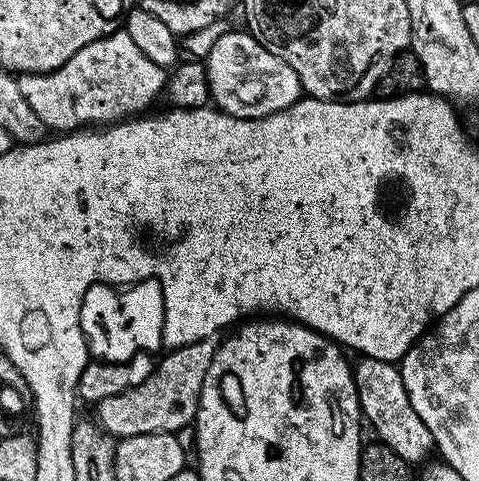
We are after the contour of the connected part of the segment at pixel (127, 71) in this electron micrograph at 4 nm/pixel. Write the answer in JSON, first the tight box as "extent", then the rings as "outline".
{"extent":[17,29,167,133],"outline":[[[124,29],[112,31],[104,35],[99,41],[91,41],[71,61],[63,64],[59,69],[47,72],[46,75],[22,75],[17,80],[18,87],[27,105],[31,107],[46,123],[49,129],[61,133],[69,133],[74,129],[84,128],[86,125],[112,125],[136,116],[157,94],[164,92],[167,87],[166,68],[151,61],[150,57],[131,41],[131,37]]]}

